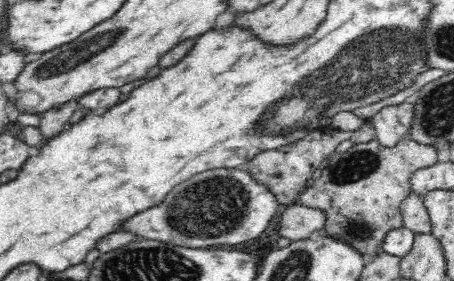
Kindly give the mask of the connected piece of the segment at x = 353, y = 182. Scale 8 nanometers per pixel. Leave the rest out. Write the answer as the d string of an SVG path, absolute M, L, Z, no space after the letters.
M409 137L402 139L390 148L381 146L376 139L367 143L345 145L342 150L335 151L327 159L327 165L322 169L319 179L314 179L313 185L300 193L298 202L325 212L325 225L321 231L325 236L331 236L339 242L345 242L357 250L366 260L371 259L383 252L382 245L386 233L403 226L400 205L411 194L409 181L413 173L418 169L435 165L438 161L437 148L417 143Z

